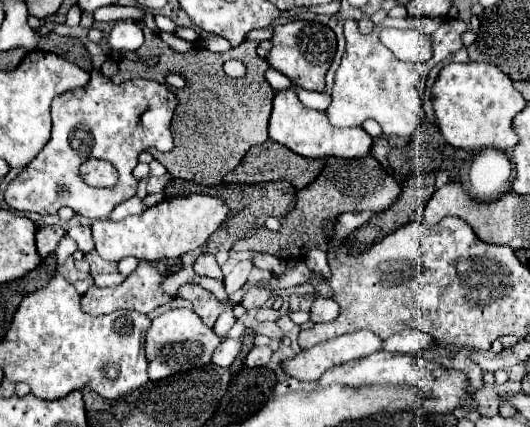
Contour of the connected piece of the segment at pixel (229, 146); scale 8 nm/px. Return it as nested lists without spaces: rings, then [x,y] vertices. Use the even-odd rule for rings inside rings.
[[[139,21],[145,33],[145,43],[137,49],[137,55],[141,57],[159,57],[159,63],[155,67],[147,67],[145,63],[137,61],[119,61],[119,73],[111,77],[113,83],[123,83],[127,79],[144,78],[153,79],[161,84],[165,83],[165,77],[169,71],[179,73],[187,79],[187,87],[177,93],[177,109],[173,115],[171,131],[175,139],[175,147],[169,153],[159,153],[157,149],[149,149],[149,153],[165,165],[169,175],[173,179],[185,179],[193,181],[205,187],[219,185],[221,179],[233,171],[243,155],[269,139],[267,135],[267,121],[271,113],[273,103],[273,87],[265,79],[265,71],[269,63],[261,57],[257,57],[257,41],[245,41],[243,45],[229,49],[225,53],[211,53],[201,47],[193,47],[187,53],[173,51],[167,43],[163,43],[151,29],[145,27],[143,21]],[[227,59],[237,59],[247,67],[245,77],[233,79],[223,73],[223,63]]]

